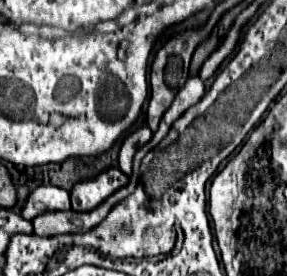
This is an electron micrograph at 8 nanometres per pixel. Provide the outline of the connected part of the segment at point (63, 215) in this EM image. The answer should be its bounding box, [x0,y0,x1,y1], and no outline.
[34,184,132,236]

